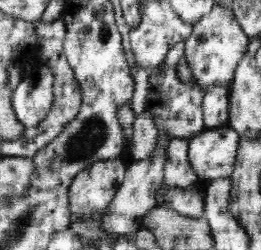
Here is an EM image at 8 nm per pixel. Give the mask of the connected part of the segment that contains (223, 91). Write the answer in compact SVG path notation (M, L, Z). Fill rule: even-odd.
M206 87L204 95L204 125L207 129L226 126L229 121L230 87Z

